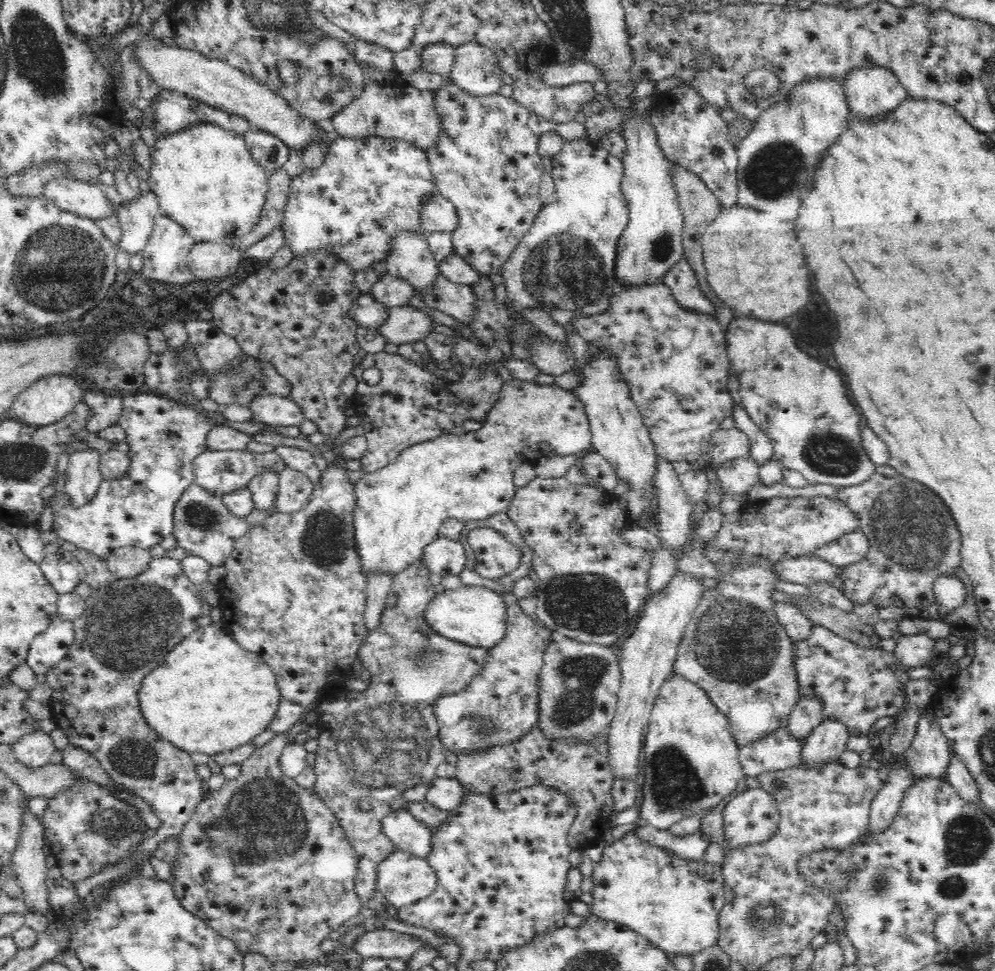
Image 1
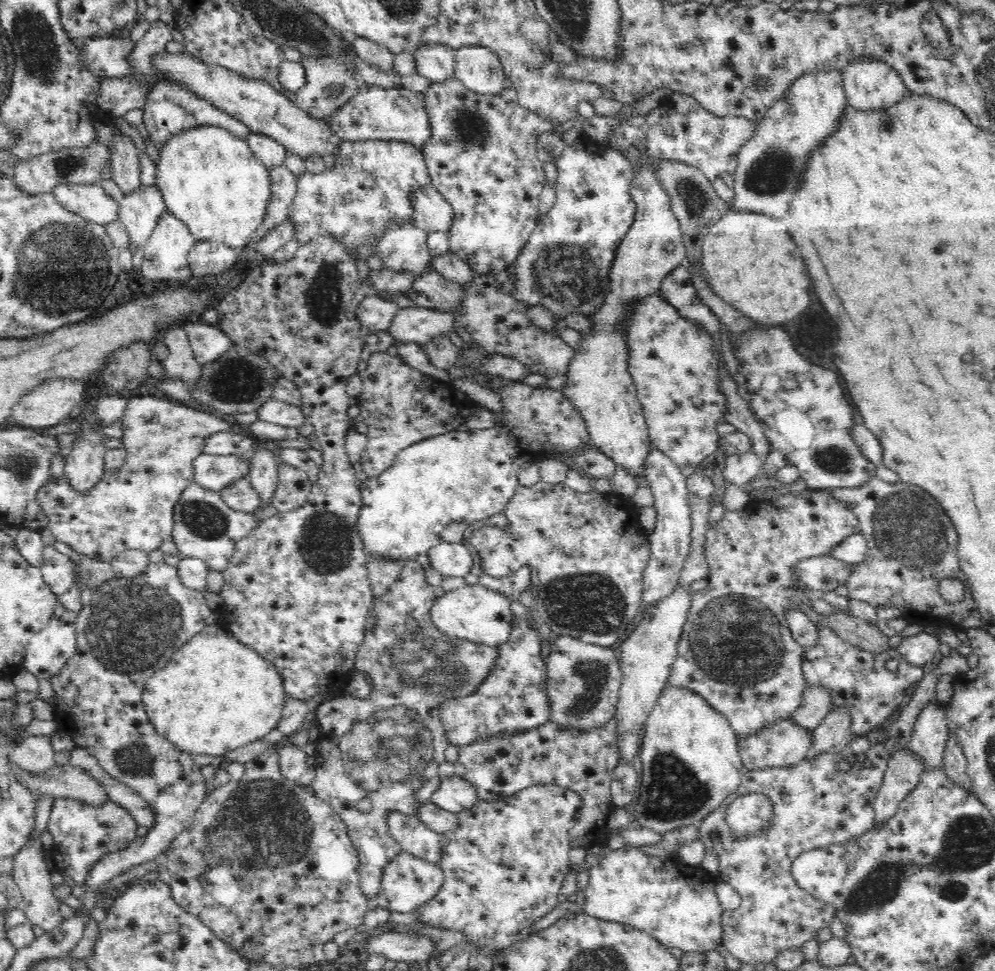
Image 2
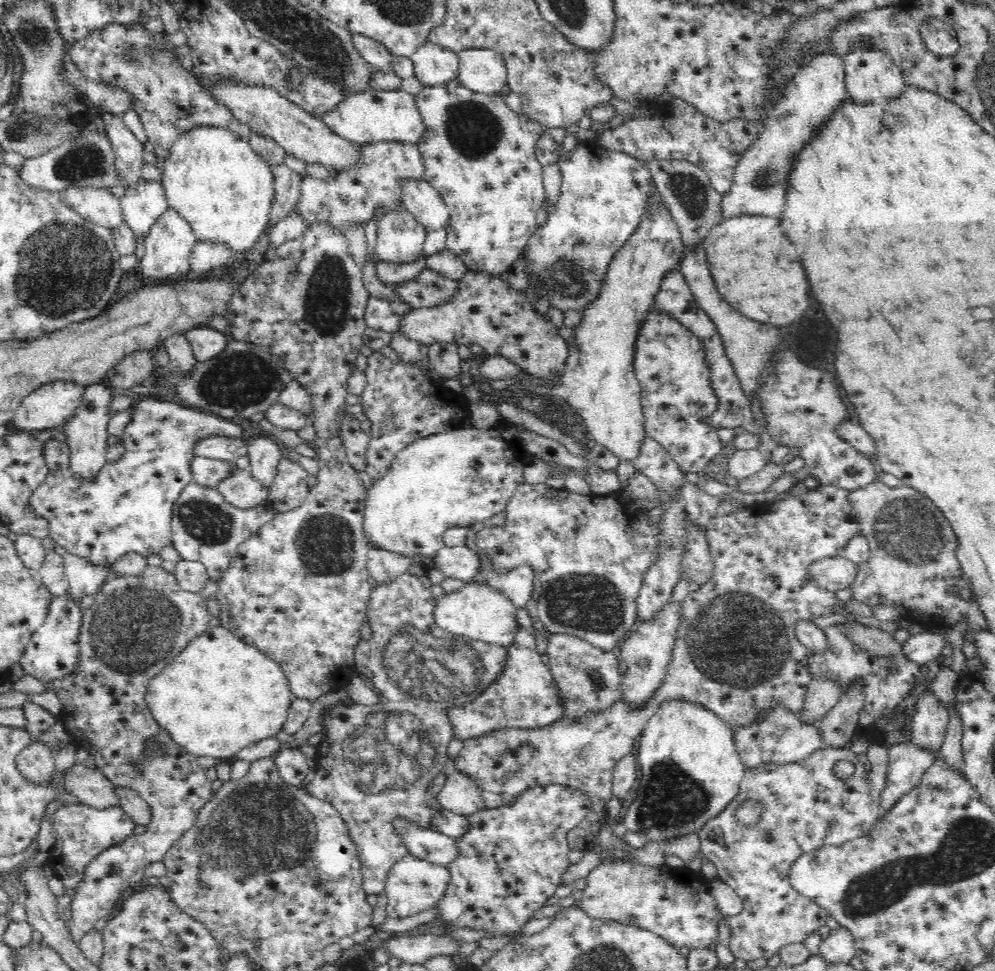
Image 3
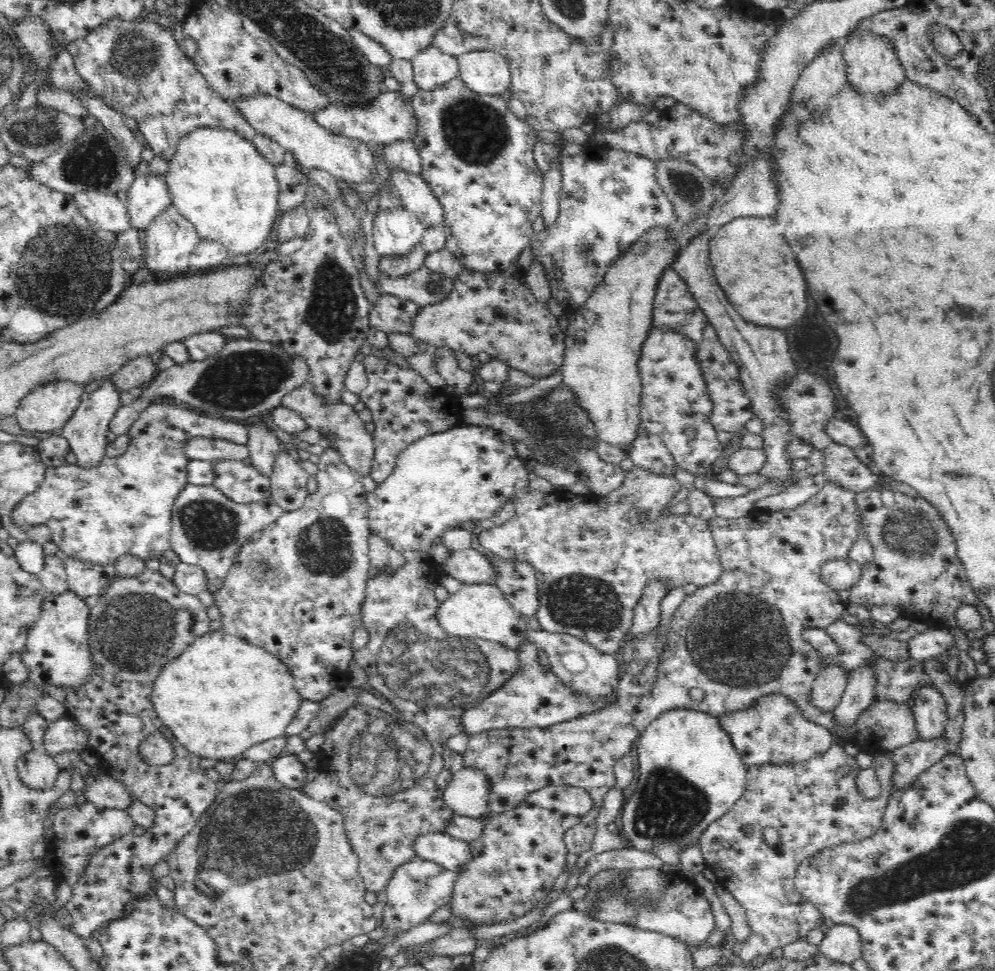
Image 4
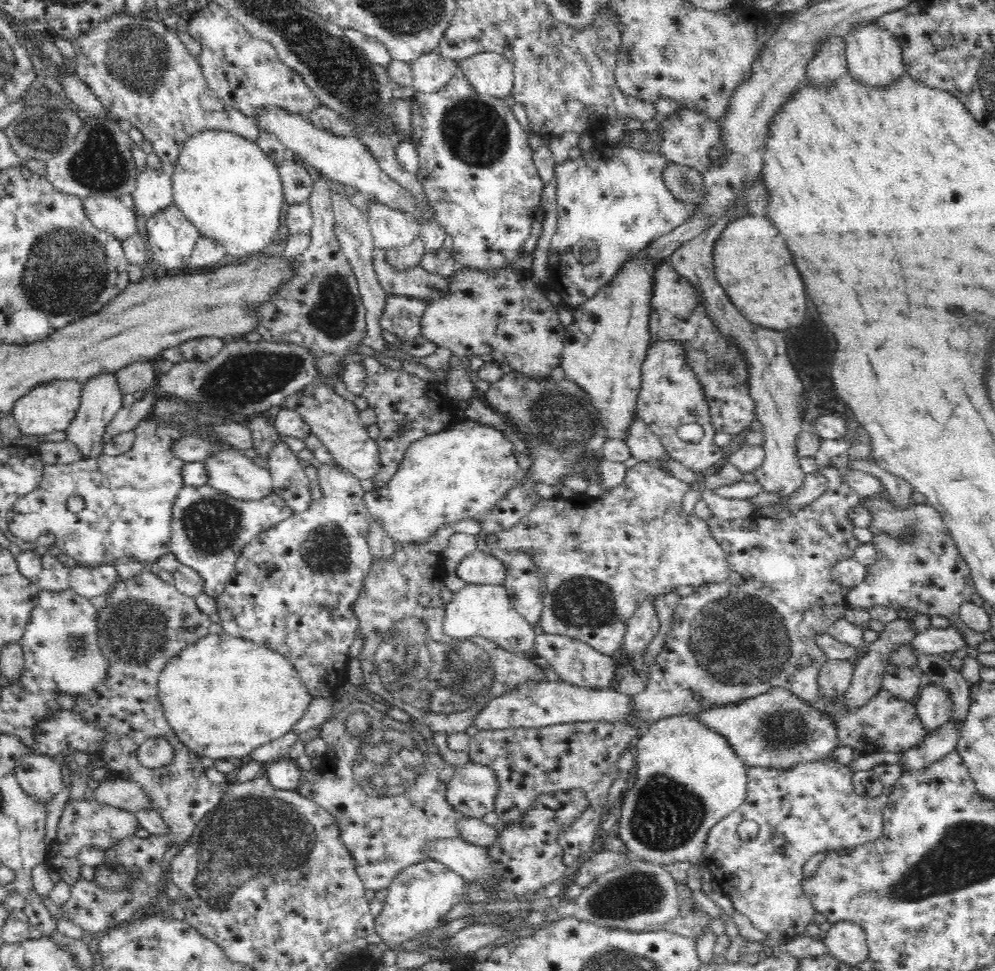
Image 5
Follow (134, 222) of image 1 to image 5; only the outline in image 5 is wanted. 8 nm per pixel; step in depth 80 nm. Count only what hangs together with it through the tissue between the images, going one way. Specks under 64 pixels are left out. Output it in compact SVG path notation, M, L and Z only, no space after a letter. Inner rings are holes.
M165 165L160 170L146 168L138 176L131 194L135 218L142 216L148 220L166 206L170 206L173 203L170 166Z

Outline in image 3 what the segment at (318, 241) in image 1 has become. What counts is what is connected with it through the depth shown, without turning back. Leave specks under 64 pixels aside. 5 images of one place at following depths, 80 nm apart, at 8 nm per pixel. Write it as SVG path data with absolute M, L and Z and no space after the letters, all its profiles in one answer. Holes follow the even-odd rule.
M384 141L362 143L359 145L358 158L354 164L337 171L338 174L325 179L316 178L307 175L301 178L301 191L293 212L301 218L304 224L305 232L308 231L314 222L327 222L330 227L338 233L346 233L350 230L350 226L367 227L368 222L372 222L376 216L384 216L384 214L398 212L404 209L404 201L402 201L402 186L410 181L425 180L425 163L417 144L404 141Z

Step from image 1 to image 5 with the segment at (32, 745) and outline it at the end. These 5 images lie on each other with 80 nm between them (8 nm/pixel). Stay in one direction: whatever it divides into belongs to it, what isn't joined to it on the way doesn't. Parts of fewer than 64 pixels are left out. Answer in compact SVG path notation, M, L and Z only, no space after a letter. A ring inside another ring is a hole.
M44 750L40 754L22 755L15 766L17 782L28 794L34 794L39 799L52 799L63 788L61 765L54 757L44 754Z

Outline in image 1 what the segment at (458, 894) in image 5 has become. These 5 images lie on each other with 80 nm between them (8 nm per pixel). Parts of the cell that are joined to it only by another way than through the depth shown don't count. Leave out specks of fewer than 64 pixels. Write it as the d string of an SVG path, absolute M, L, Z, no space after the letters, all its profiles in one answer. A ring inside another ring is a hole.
M392 849L376 866L377 890L396 910L431 895L437 883L434 870L424 858Z

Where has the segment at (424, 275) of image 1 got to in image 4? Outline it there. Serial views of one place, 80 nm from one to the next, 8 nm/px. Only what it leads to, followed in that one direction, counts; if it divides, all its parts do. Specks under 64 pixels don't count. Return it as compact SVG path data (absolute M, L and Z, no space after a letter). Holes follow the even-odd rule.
M402 206L376 211L373 220L374 245L382 257L402 257L421 245L427 228Z

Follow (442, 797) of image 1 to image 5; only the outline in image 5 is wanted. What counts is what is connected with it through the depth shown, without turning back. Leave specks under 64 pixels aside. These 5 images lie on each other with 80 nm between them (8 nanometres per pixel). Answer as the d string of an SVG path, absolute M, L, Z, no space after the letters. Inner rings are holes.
M468 761L466 766L454 771L450 782L447 784L446 800L462 816L481 819L489 812L493 812L493 802L497 792L498 785L495 774L487 766Z

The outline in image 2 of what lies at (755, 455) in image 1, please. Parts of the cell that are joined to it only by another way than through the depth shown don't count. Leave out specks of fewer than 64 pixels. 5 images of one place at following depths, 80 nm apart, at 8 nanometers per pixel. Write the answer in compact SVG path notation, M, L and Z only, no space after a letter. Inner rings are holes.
M726 368L722 372L722 376L723 380L720 385L722 385L722 391L728 399L728 409L722 420L732 423L738 431L747 434L753 442L753 453L764 460L773 448L768 437L764 434L763 425L754 418L747 400L738 395L736 382L731 378L730 372Z

